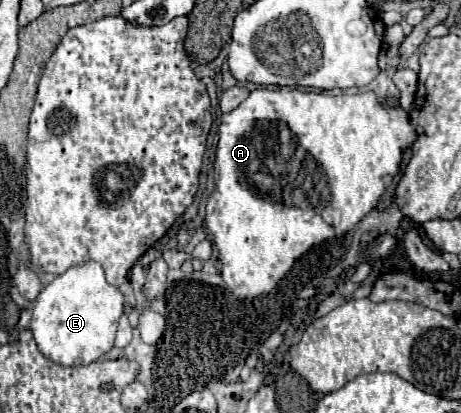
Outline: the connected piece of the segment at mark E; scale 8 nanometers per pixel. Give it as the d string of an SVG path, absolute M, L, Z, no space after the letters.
M89 261L55 277L35 299L31 331L45 357L65 367L89 365L113 349L119 317L123 315L123 293L105 281L101 265Z

